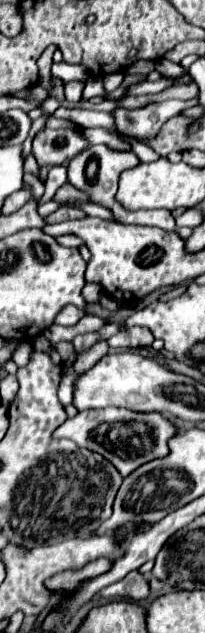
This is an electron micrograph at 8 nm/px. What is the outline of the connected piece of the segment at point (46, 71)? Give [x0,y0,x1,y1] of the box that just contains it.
[38,45,57,90]

